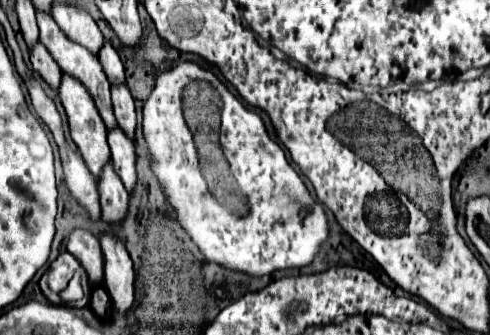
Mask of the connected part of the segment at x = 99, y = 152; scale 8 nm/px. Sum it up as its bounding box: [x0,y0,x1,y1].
[60,74,110,180]

